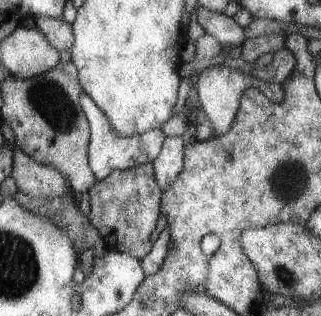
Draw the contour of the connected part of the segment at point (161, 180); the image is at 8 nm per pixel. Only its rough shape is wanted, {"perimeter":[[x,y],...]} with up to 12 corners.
{"perimeter":[[166,137],[151,162],[161,192],[182,170],[182,137]]}

